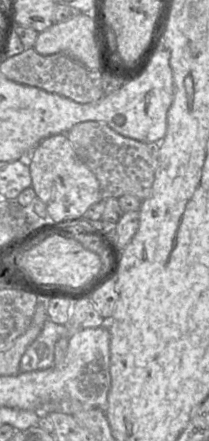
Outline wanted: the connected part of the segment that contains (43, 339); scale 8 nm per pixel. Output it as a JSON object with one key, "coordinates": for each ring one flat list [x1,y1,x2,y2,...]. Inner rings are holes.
{"coordinates":[[47,319,38,337,29,345,20,361,20,371,30,372,46,370,54,366,55,343,62,337,68,337,72,329]]}

